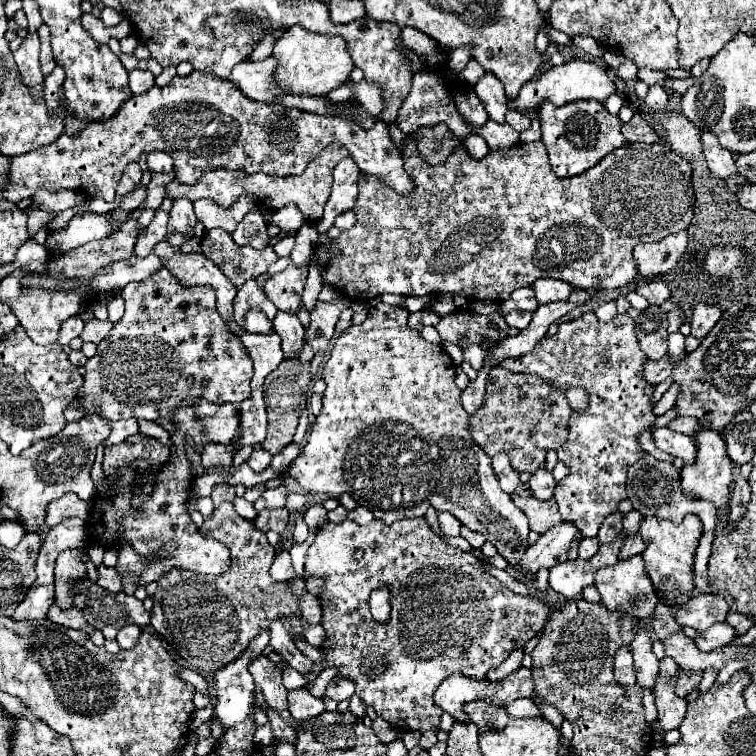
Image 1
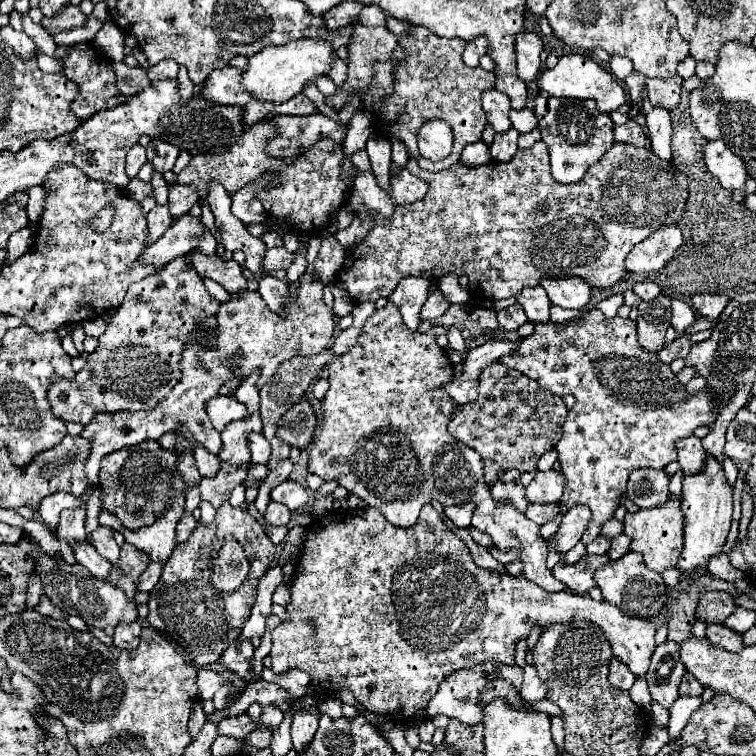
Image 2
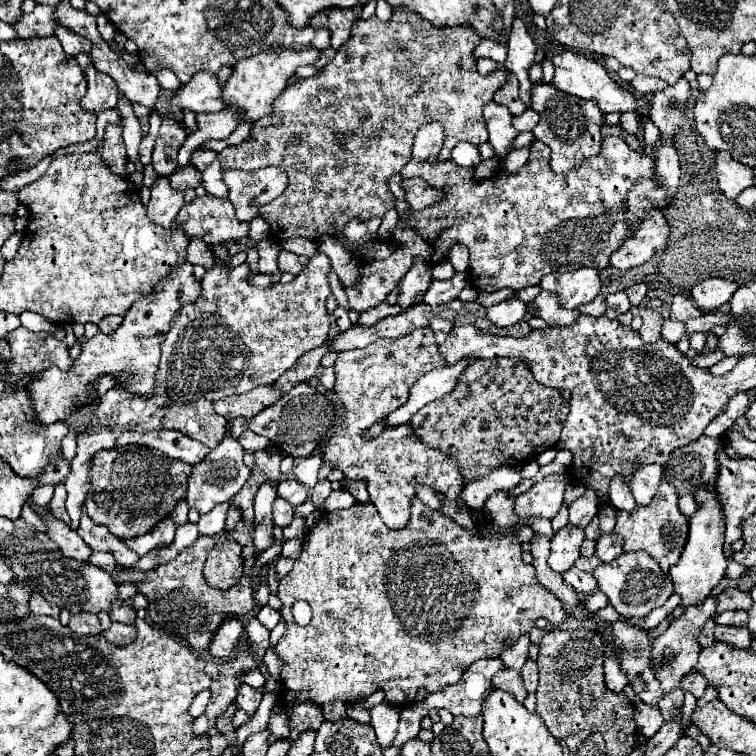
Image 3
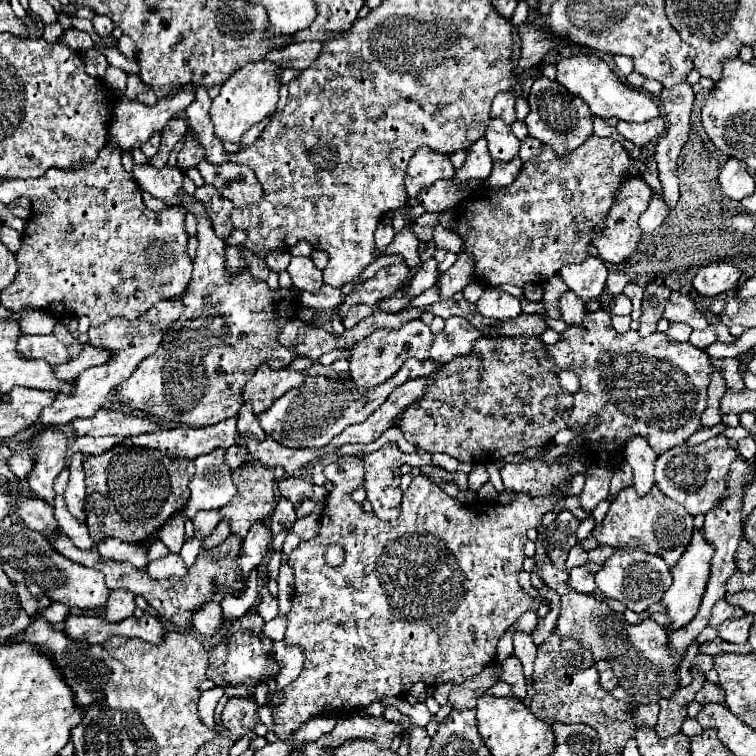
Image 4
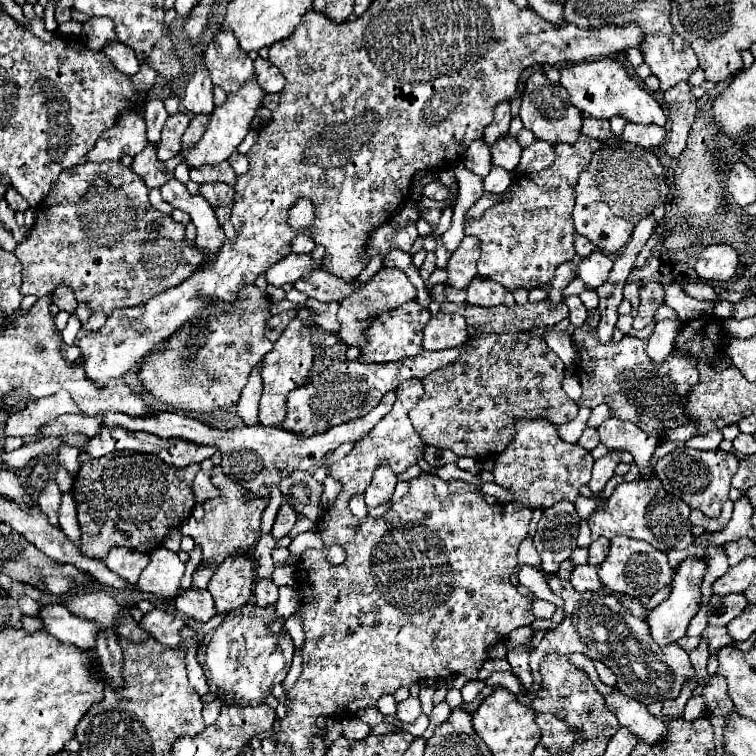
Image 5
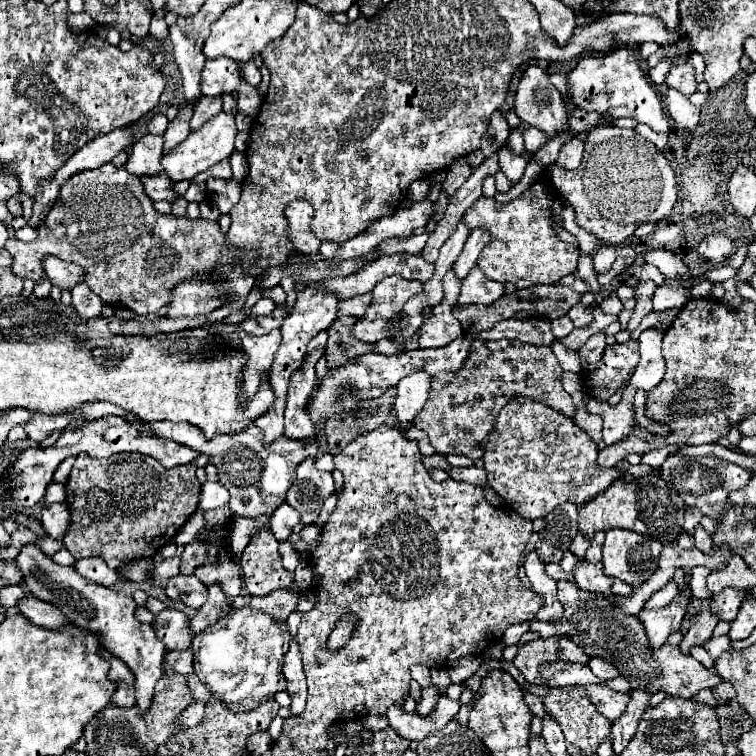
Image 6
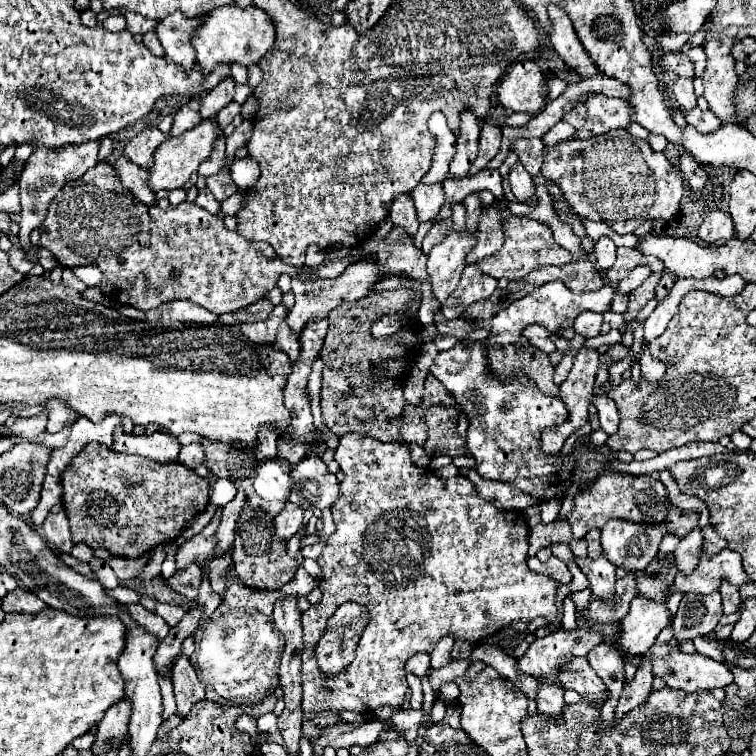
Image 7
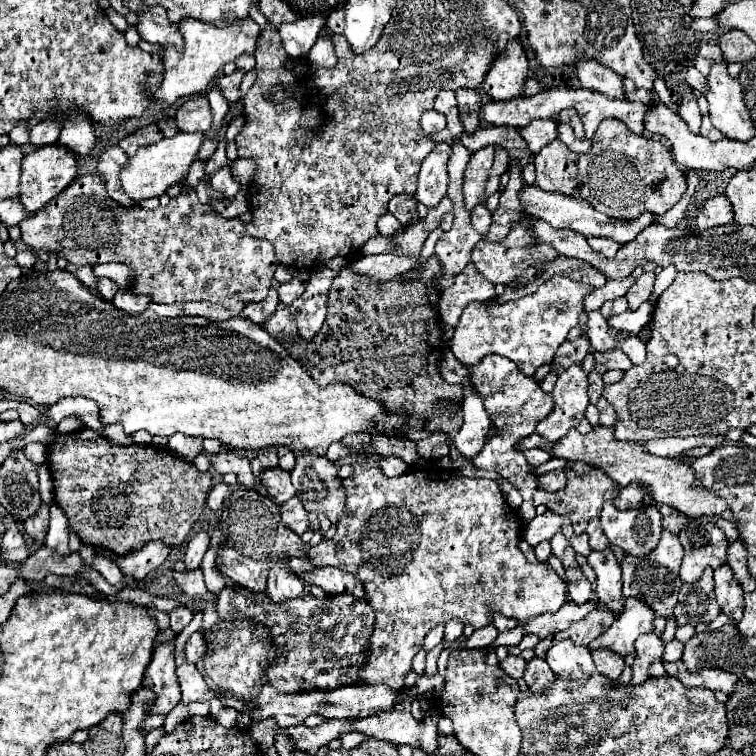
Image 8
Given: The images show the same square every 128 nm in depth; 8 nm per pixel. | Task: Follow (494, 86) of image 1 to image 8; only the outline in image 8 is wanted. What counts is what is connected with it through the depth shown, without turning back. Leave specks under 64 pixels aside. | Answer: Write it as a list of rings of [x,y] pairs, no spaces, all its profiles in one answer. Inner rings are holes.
[[[524,186],[522,190],[522,208],[526,214],[532,214],[532,216],[538,216],[542,220],[546,220],[550,226],[554,228],[570,228],[578,234],[582,234],[584,238],[590,238],[590,236],[600,236],[600,238],[612,238],[616,240],[618,244],[626,244],[630,240],[634,240],[648,224],[654,222],[654,214],[650,212],[644,212],[640,214],[638,218],[634,220],[616,220],[616,218],[608,218],[604,216],[602,212],[598,212],[590,202],[582,200],[582,198],[574,198],[574,196],[564,196],[564,194],[546,194],[542,190],[538,190],[536,186]]]

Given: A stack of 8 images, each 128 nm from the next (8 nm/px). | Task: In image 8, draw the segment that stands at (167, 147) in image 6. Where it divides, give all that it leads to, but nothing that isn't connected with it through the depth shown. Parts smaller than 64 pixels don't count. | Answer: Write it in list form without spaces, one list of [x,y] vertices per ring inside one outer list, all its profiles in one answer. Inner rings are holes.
[[[204,94],[184,102],[176,116],[174,116],[176,124],[180,130],[184,132],[208,132],[212,126],[212,110],[208,104],[208,98]]]

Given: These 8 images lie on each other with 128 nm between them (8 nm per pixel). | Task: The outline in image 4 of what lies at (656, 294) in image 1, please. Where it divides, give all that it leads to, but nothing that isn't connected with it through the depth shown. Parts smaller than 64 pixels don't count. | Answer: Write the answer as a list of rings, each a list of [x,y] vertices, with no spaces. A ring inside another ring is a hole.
[[[628,284],[626,288],[624,288],[624,294],[632,300],[632,304],[634,304],[634,310],[640,310],[640,302],[642,302],[642,288],[638,286],[638,284]]]

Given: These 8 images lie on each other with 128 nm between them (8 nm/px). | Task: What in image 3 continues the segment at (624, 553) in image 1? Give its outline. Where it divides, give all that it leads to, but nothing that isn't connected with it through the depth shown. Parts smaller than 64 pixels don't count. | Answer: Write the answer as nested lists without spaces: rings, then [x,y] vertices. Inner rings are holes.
[[[608,534],[608,536],[600,536],[596,540],[596,550],[594,556],[598,556],[602,562],[612,562],[614,558],[618,558],[622,554],[622,540],[616,534]]]

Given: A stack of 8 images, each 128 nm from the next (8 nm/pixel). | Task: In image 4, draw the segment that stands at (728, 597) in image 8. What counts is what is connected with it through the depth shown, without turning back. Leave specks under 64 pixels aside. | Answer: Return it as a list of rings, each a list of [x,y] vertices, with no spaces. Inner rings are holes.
[[[726,598],[718,600],[712,608],[712,616],[710,616],[710,626],[712,628],[718,628],[724,620],[728,618],[738,618],[738,616],[744,616],[744,610],[738,608],[738,606],[732,606],[730,602],[726,602]]]

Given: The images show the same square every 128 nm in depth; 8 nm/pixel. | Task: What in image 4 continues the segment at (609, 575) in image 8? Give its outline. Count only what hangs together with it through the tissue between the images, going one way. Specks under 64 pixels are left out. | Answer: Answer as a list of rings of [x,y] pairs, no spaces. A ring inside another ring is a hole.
[[[584,564],[584,566],[578,566],[578,568],[572,568],[568,574],[570,574],[570,588],[576,590],[576,592],[588,592],[592,594],[596,590],[596,582],[594,582],[594,574],[600,566],[598,564]]]

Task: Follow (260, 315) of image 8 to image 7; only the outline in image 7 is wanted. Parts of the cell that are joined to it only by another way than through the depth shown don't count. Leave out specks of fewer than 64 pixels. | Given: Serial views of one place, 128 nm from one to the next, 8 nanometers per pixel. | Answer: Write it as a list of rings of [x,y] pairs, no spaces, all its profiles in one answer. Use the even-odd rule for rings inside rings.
[[[282,304],[274,306],[274,310],[270,312],[270,316],[266,320],[258,320],[258,322],[242,322],[240,330],[242,334],[246,334],[252,342],[256,344],[274,344],[274,336],[278,330],[278,324],[286,318],[286,310]]]

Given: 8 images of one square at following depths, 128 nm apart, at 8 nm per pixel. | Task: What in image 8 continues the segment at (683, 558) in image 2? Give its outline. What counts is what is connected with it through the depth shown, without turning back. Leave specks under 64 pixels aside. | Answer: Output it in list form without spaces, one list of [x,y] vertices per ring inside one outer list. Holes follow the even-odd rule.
[[[626,598],[624,600],[624,610],[618,614],[618,618],[612,622],[612,626],[600,634],[600,638],[594,638],[588,648],[590,650],[612,650],[620,656],[626,656],[634,652],[634,640],[640,634],[652,632],[652,620],[654,612],[640,602],[638,598]]]

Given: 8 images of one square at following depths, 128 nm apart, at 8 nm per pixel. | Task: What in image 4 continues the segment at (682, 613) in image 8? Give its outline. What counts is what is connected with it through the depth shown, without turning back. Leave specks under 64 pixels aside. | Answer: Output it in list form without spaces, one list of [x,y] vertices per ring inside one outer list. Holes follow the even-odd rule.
[[[692,670],[692,684],[680,688],[674,698],[664,700],[664,704],[660,706],[660,716],[656,722],[656,730],[662,736],[670,736],[680,732],[682,722],[686,720],[686,704],[690,704],[696,696],[696,692],[704,686],[706,682],[706,674],[702,670]]]

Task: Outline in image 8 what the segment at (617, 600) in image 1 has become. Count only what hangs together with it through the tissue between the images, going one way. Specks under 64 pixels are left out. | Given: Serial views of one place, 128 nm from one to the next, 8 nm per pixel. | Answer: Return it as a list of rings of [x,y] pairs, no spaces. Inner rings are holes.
[[[606,500],[600,514],[600,526],[610,544],[618,544],[632,556],[654,550],[662,532],[660,520],[662,514],[656,504],[642,504],[638,510],[618,510],[612,500]]]

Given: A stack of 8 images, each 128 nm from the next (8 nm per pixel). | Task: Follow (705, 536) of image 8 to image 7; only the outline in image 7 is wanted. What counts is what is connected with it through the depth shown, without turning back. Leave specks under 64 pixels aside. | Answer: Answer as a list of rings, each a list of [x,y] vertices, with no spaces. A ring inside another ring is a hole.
[[[724,548],[716,556],[708,556],[704,550],[700,552],[700,562],[692,574],[678,572],[672,584],[672,590],[678,592],[700,592],[710,594],[720,586],[720,580],[728,578],[732,584],[740,586],[744,582],[750,582],[742,568],[742,558],[730,550]]]

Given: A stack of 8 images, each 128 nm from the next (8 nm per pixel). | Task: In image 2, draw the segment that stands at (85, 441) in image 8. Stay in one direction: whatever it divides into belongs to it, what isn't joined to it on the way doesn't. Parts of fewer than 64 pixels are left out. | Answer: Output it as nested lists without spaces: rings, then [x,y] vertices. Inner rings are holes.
[[[142,442],[138,446],[128,446],[126,450],[110,452],[100,462],[100,500],[102,510],[108,510],[114,514],[124,528],[128,530],[140,530],[144,526],[154,524],[160,516],[168,512],[174,498],[174,472],[178,466],[178,456],[170,450],[162,450],[158,454],[158,444],[144,446]]]

